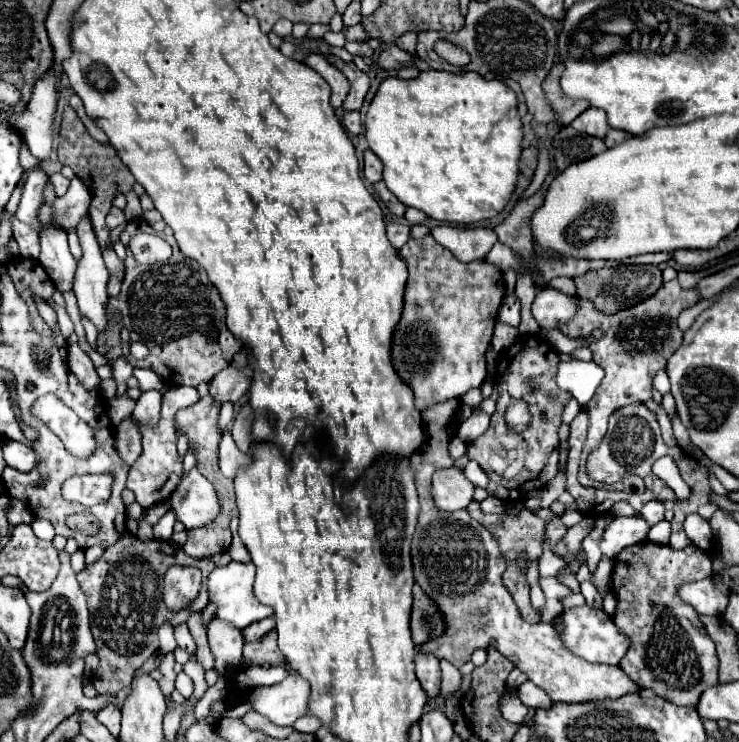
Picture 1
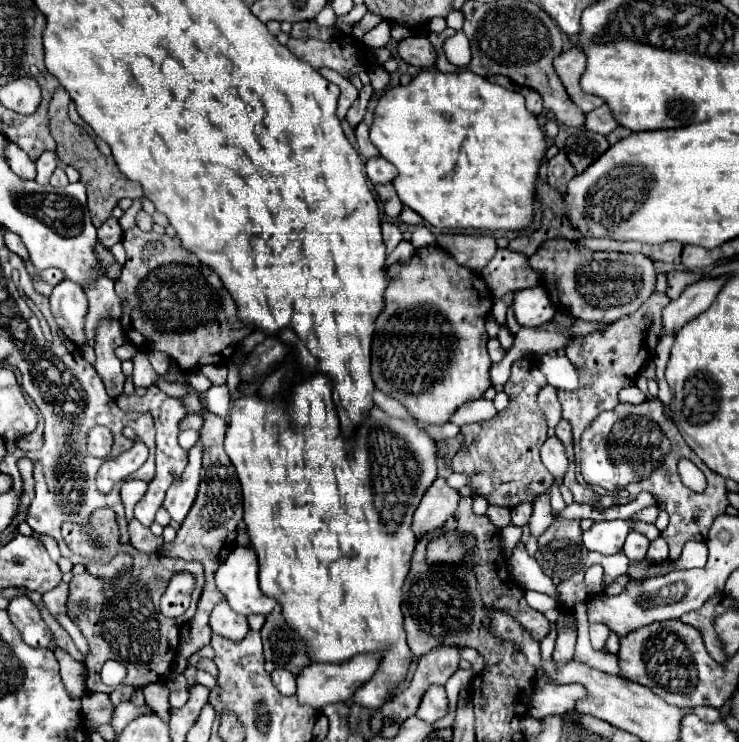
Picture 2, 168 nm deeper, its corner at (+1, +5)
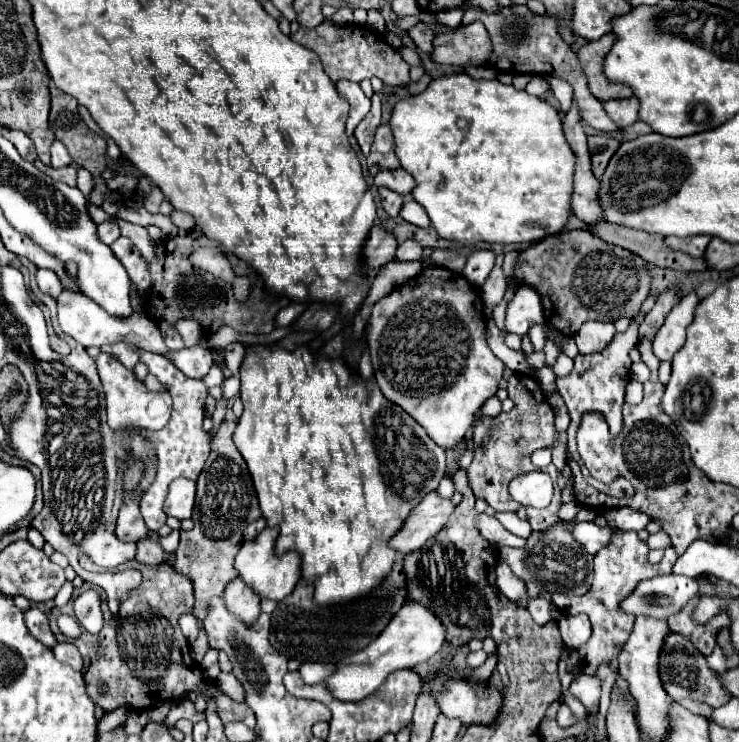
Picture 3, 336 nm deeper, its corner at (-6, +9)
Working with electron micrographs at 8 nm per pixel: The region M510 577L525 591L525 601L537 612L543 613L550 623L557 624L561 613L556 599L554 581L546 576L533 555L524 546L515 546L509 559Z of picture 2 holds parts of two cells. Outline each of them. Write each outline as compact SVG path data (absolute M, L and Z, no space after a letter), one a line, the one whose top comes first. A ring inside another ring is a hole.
M515 546L509 559L510 577L524 591L537 591L551 598L556 598L557 590L554 581L546 576L533 555L528 554L524 546Z
M525 591L525 601L537 612L543 613L550 623L557 624L561 609L556 598L537 591Z

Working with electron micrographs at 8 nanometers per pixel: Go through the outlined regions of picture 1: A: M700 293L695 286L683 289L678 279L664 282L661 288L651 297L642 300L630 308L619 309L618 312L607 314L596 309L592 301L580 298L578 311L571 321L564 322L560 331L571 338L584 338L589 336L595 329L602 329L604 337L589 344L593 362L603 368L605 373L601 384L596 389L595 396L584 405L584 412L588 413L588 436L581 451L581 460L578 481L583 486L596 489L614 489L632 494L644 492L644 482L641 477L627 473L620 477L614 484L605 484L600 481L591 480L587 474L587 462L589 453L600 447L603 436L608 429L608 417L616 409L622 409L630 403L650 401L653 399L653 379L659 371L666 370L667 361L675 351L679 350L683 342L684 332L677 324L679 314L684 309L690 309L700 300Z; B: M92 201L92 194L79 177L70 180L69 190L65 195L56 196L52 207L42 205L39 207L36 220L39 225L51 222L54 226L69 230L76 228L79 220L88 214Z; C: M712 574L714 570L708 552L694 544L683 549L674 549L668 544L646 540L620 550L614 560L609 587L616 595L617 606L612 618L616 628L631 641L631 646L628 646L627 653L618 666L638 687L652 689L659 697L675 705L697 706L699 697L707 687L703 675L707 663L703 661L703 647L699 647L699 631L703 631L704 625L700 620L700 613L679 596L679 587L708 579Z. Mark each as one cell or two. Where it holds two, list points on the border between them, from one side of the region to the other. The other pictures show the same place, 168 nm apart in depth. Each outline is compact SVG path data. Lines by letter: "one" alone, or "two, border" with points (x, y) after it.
A: one
B: one
C: one

